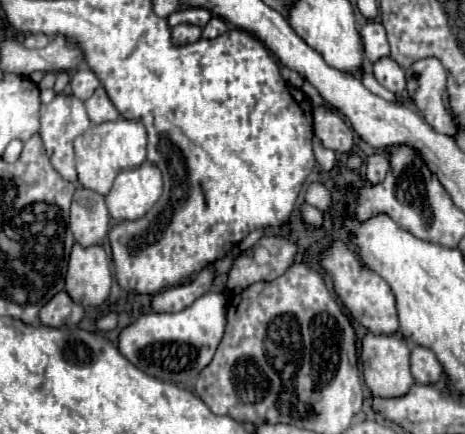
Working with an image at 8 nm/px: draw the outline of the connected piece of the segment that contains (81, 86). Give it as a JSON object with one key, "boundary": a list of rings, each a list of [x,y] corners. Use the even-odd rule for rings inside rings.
{"boundary":[[[81,67],[73,77],[71,77],[71,91],[77,99],[85,101],[93,95],[95,87],[99,87],[97,75],[89,67]]]}

